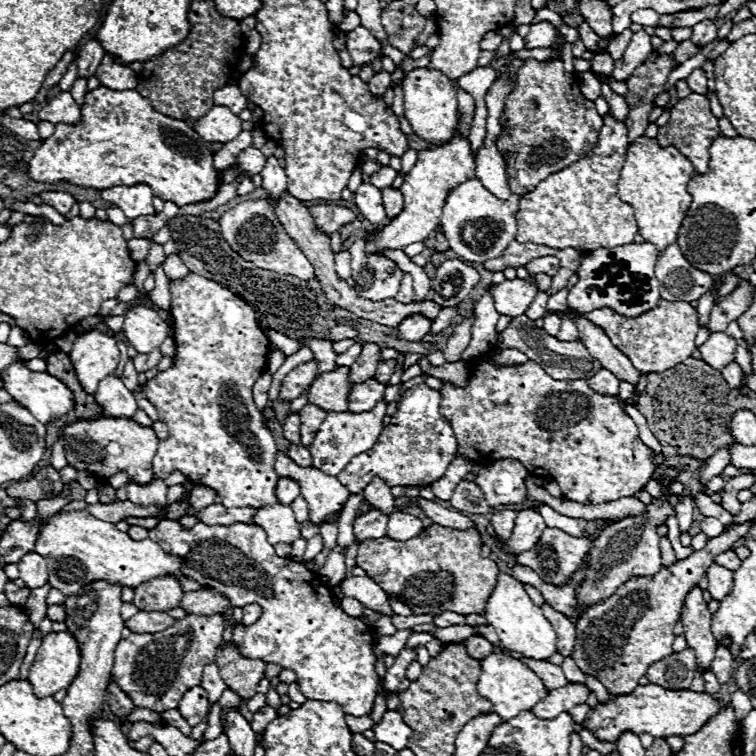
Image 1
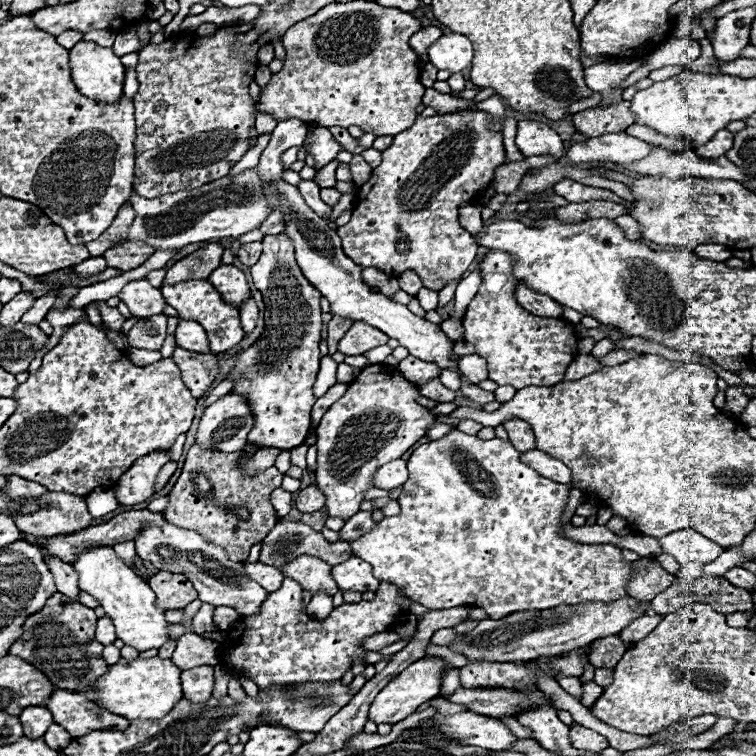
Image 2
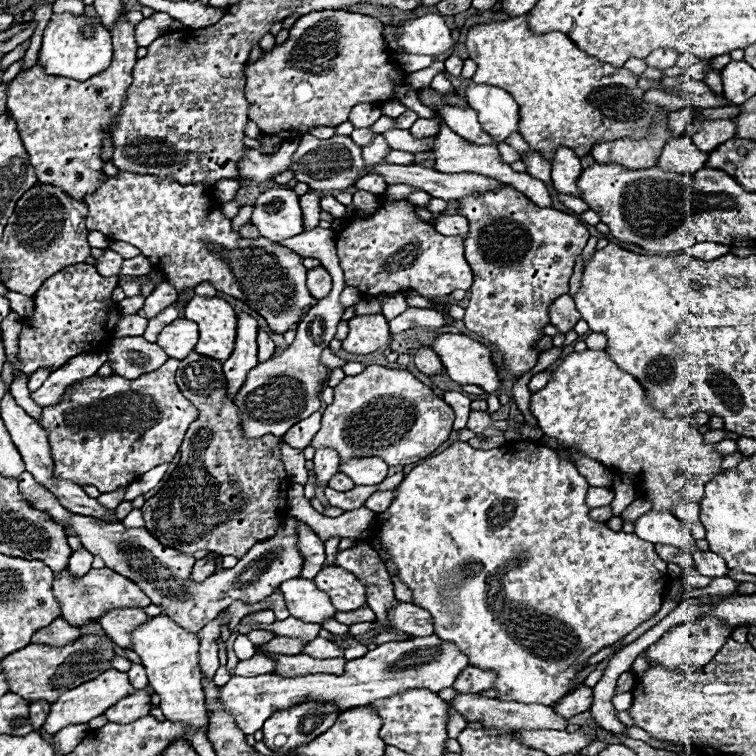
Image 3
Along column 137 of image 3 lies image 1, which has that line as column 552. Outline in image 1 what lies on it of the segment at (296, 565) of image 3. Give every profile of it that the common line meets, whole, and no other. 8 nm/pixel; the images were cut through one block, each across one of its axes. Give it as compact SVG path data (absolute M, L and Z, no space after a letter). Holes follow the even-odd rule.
M546 528L532 550L518 554L518 562L530 566L544 582L560 586L578 568L590 548L592 542L586 538L570 536L558 528Z

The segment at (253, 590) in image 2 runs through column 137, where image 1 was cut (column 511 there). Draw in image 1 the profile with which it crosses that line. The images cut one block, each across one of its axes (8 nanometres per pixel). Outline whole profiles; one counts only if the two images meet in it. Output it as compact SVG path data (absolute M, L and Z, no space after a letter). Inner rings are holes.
M532 508L520 510L514 530L512 530L512 538L508 538L506 544L502 544L502 550L510 552L510 554L520 554L520 552L530 550L538 542L544 528L546 528L546 524L544 524L544 518L540 516L540 512L536 512Z

